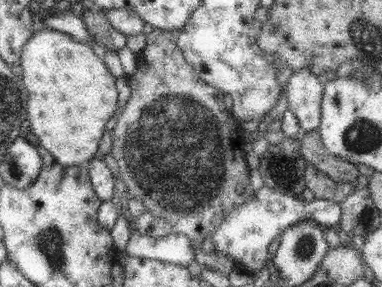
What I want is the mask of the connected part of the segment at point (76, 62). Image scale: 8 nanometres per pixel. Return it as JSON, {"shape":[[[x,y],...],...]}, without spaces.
{"shape":[[[44,28],[34,31],[22,47],[19,63],[24,70],[24,86],[28,92],[28,120],[32,134],[40,140],[40,146],[52,154],[54,162],[64,166],[87,165],[99,152],[100,140],[106,122],[118,108],[116,80],[104,61],[94,53],[92,47],[78,42],[69,34]]]}

